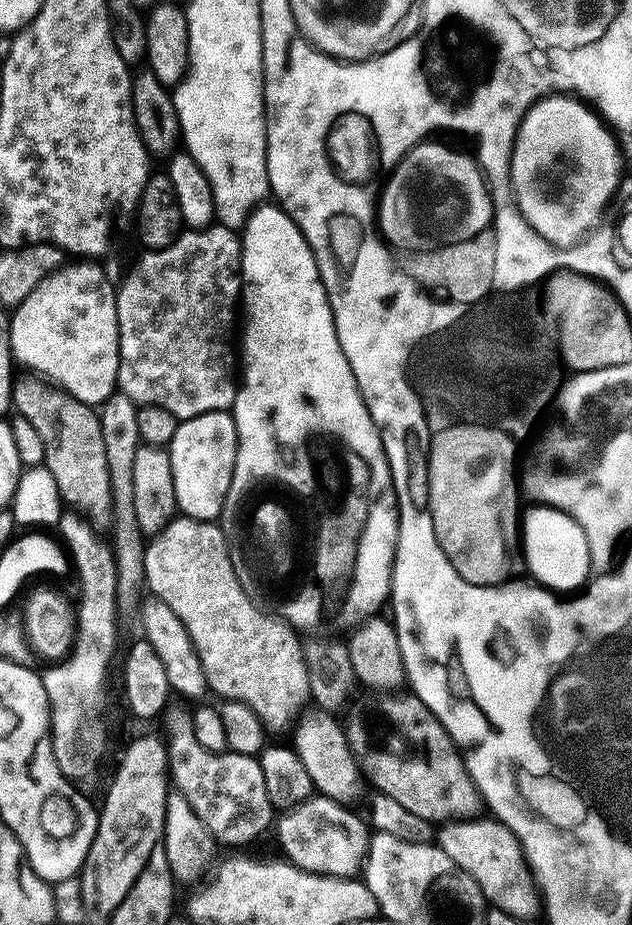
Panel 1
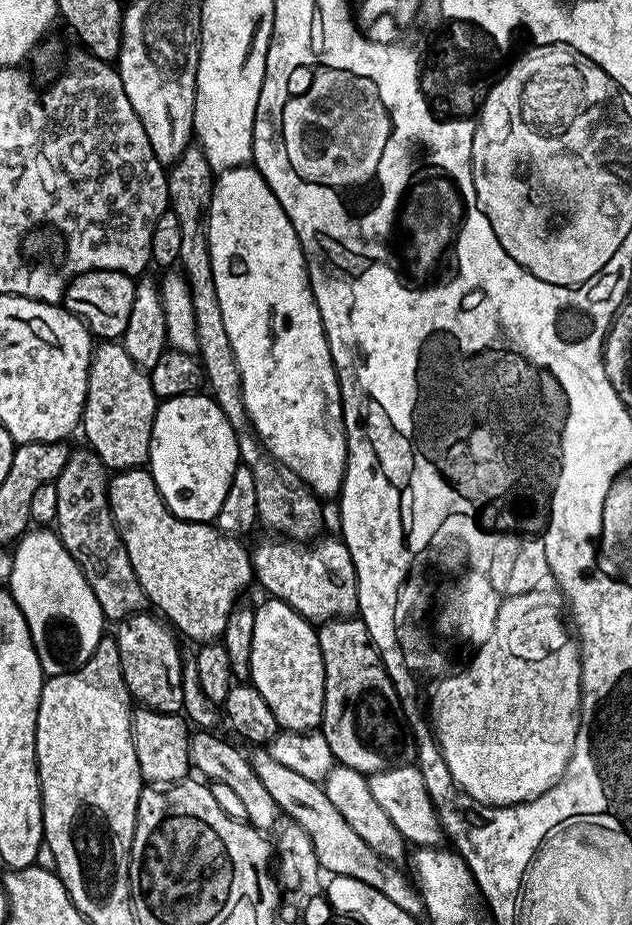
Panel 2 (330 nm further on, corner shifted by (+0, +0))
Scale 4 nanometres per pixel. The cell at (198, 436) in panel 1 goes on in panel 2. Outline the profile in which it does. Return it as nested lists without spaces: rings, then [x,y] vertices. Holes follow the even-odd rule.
[[[211,395],[179,396],[159,401],[146,467],[166,506],[178,518],[195,524],[215,521],[241,463],[236,431]]]

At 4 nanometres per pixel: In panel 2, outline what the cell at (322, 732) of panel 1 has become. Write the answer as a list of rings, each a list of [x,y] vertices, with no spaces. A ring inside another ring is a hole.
[[[271,598],[265,599],[265,601],[264,605],[256,608],[254,618],[254,646],[250,650],[250,683],[256,687],[258,694],[262,694],[262,698],[266,698],[266,706],[270,706],[270,710],[274,710],[274,718],[281,729],[290,732],[310,732],[319,729],[324,719],[324,663],[322,662],[322,650],[318,646],[316,637],[317,629],[311,622],[301,618],[290,606],[286,606],[286,602]]]

